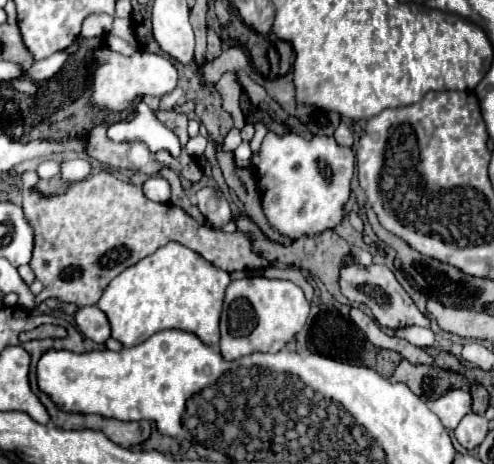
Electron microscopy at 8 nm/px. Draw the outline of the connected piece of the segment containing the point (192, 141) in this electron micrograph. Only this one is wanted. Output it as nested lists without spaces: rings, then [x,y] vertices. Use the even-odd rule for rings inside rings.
[[[197,135],[197,137],[189,137],[185,149],[187,149],[187,153],[189,153],[191,157],[200,157],[203,155],[207,144],[208,140],[205,137]]]

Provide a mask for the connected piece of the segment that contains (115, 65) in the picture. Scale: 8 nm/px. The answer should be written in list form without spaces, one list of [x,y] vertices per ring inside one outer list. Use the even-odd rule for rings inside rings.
[[[103,49],[103,51],[95,51],[95,55],[91,55],[91,61],[95,63],[91,103],[95,103],[95,107],[103,107],[109,111],[127,109],[135,97],[143,97],[143,95],[161,97],[165,93],[171,93],[177,85],[175,65],[167,57],[157,53],[137,51],[135,55],[125,57],[111,49]]]

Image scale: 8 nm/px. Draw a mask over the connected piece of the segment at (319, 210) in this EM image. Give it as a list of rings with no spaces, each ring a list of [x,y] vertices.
[[[269,131],[269,133],[265,135],[265,139],[263,139],[263,143],[261,143],[261,147],[259,147],[259,151],[251,155],[251,165],[255,167],[255,177],[257,177],[259,193],[263,191],[261,209],[263,209],[263,213],[265,213],[269,225],[271,225],[275,231],[279,231],[283,237],[295,241],[295,239],[299,239],[299,237],[303,237],[303,235],[311,235],[311,237],[313,237],[313,235],[321,235],[323,231],[333,229],[335,225],[339,225],[339,223],[343,221],[343,217],[345,217],[345,203],[349,201],[349,195],[351,195],[351,187],[349,187],[349,185],[351,185],[351,177],[353,177],[353,171],[355,171],[355,155],[353,155],[353,151],[351,151],[349,147],[339,147],[339,145],[335,143],[333,137],[313,137],[313,139],[303,139],[303,137],[295,135],[295,133],[287,133],[287,135],[279,137],[279,135],[275,135],[275,133]]]

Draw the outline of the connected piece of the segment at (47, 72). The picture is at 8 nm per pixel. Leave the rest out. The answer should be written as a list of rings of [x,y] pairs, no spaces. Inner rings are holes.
[[[55,53],[55,55],[47,57],[47,59],[39,61],[39,63],[33,63],[33,65],[23,73],[23,77],[31,79],[31,81],[35,81],[35,83],[49,80],[63,67],[63,63],[65,63],[63,59],[67,59],[65,53]]]

